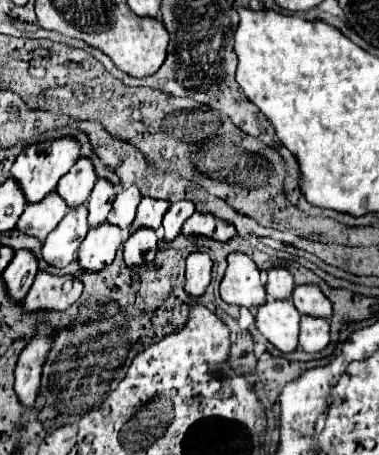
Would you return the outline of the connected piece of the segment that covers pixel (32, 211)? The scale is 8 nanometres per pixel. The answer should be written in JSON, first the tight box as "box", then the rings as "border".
{"box":[16,192,68,244],"border":[[[50,192],[42,202],[38,202],[38,206],[26,206],[16,224],[16,230],[26,236],[34,236],[44,244],[46,236],[58,226],[58,222],[64,218],[66,212],[68,210],[66,206],[62,206],[58,194]]]}

